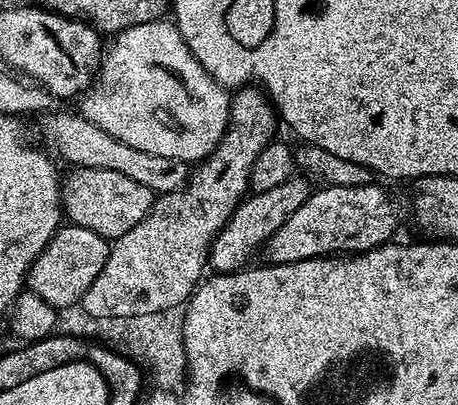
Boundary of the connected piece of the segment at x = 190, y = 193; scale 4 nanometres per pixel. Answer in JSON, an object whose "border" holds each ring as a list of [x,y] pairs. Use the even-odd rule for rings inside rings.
{"border":[[[243,87],[230,97],[230,123],[226,127],[226,134],[222,136],[222,141],[217,147],[211,151],[209,155],[203,160],[197,162],[193,166],[192,172],[185,185],[181,189],[172,191],[171,193],[161,194],[155,200],[154,205],[150,208],[150,213],[144,215],[144,219],[140,219],[140,223],[136,223],[136,227],[132,227],[132,231],[124,231],[124,235],[113,238],[110,254],[104,263],[104,267],[100,271],[100,275],[96,275],[96,283],[92,283],[92,287],[88,287],[88,291],[81,299],[81,307],[88,315],[94,316],[153,316],[156,312],[164,312],[169,309],[176,309],[185,306],[190,299],[190,294],[198,288],[200,282],[203,280],[204,274],[208,269],[208,258],[210,255],[210,245],[214,242],[214,237],[221,229],[228,223],[228,219],[234,213],[234,209],[238,206],[239,201],[247,196],[250,189],[250,168],[252,163],[256,163],[256,155],[260,155],[260,151],[264,151],[264,147],[270,144],[272,138],[275,136],[274,128],[280,125],[279,118],[276,116],[276,110],[269,97],[265,92],[258,87]]]}

